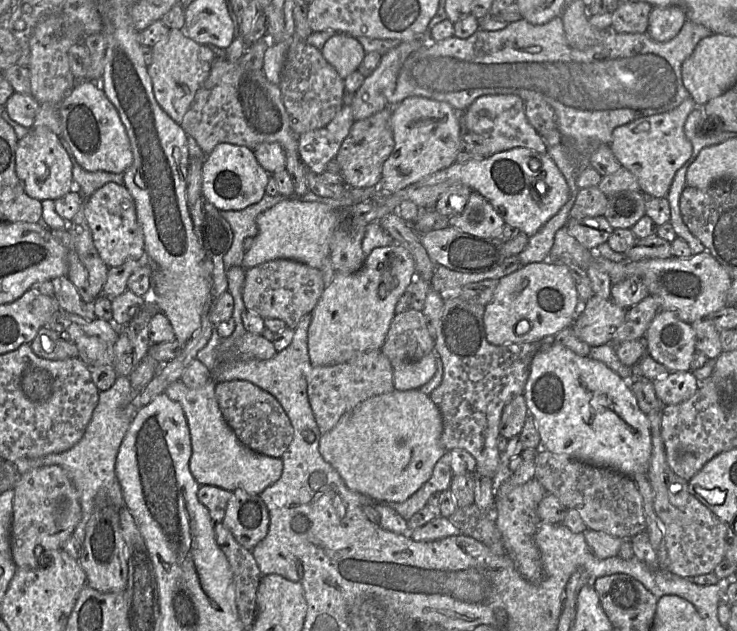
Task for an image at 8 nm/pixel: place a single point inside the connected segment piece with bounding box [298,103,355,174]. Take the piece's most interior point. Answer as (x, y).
(316, 148)

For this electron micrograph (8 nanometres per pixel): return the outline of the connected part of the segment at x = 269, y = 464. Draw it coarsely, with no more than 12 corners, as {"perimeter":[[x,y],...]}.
{"perimeter":[[211,377],[165,390],[181,405],[200,485],[260,495],[282,459],[254,452],[223,417]]}

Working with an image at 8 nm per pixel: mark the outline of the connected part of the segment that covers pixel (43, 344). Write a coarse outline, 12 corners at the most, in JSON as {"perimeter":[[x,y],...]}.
{"perimeter":[[48,328],[30,346],[43,359],[78,358],[76,345]]}

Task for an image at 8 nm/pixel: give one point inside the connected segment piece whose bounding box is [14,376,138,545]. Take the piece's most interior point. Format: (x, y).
(90, 464)

